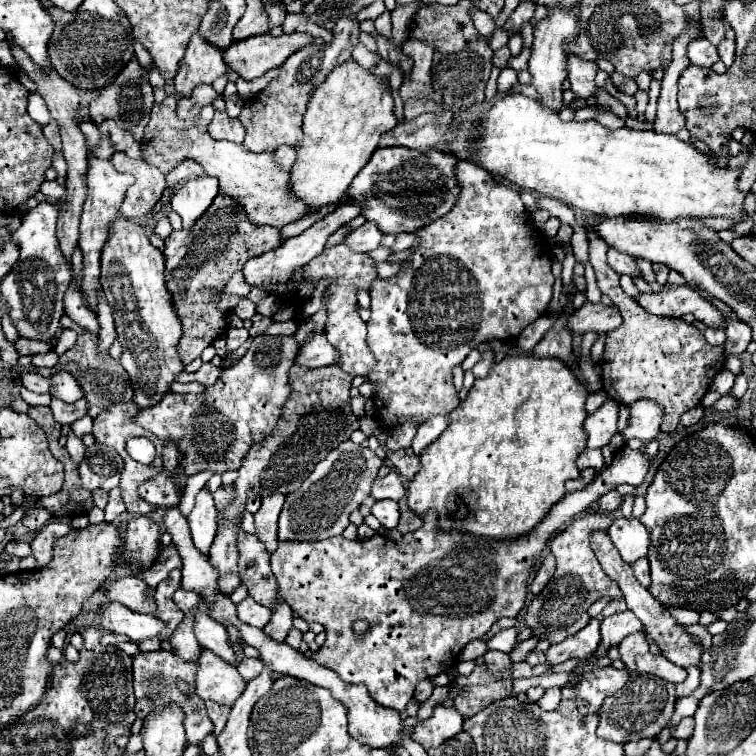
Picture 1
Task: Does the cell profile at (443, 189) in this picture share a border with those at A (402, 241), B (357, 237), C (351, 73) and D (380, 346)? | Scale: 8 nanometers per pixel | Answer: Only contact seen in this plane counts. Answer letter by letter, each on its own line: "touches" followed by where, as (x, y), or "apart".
A: touches (404, 232)
B: touches (376, 226)
C: touches (362, 168)
D: touches (452, 206)

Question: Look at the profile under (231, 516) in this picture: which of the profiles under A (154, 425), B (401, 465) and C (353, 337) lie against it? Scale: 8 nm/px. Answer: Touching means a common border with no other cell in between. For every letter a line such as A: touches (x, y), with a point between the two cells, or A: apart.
A: touches (277, 419)
B: apart
C: touches (343, 370)

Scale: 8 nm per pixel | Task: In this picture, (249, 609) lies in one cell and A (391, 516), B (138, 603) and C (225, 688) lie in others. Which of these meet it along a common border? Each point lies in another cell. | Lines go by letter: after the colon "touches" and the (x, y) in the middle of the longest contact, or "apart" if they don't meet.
A: apart
B: apart
C: apart

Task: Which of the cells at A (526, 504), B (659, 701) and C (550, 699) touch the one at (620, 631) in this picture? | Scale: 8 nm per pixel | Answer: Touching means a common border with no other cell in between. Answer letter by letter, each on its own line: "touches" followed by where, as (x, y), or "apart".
A: apart
B: apart
C: apart

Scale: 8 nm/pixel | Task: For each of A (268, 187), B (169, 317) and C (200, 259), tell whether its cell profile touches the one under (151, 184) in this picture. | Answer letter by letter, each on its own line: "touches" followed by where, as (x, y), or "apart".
A: touches (153, 166)
B: touches (128, 218)
C: apart

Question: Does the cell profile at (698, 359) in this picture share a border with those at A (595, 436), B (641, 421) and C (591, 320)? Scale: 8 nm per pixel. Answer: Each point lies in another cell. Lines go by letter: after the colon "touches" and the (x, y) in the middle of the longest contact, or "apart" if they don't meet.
A: touches (613, 400)
B: touches (660, 412)
C: touches (621, 316)

